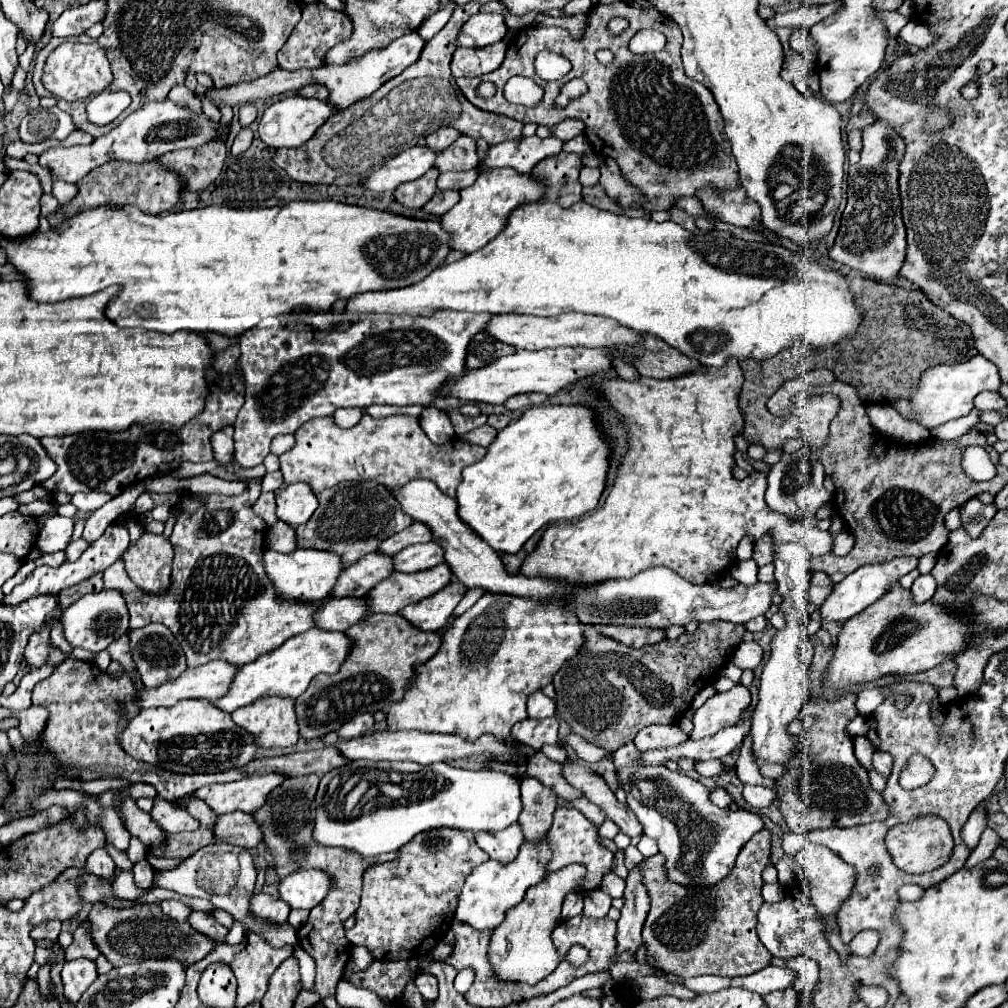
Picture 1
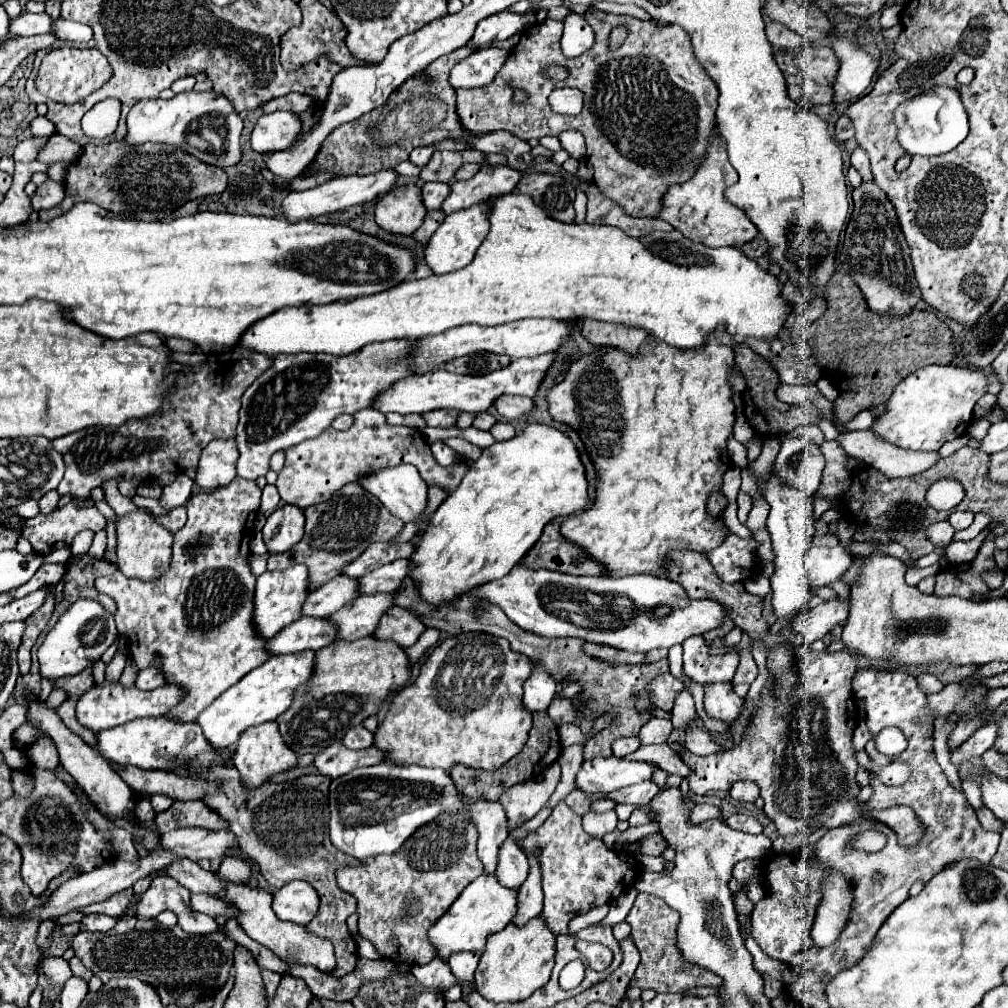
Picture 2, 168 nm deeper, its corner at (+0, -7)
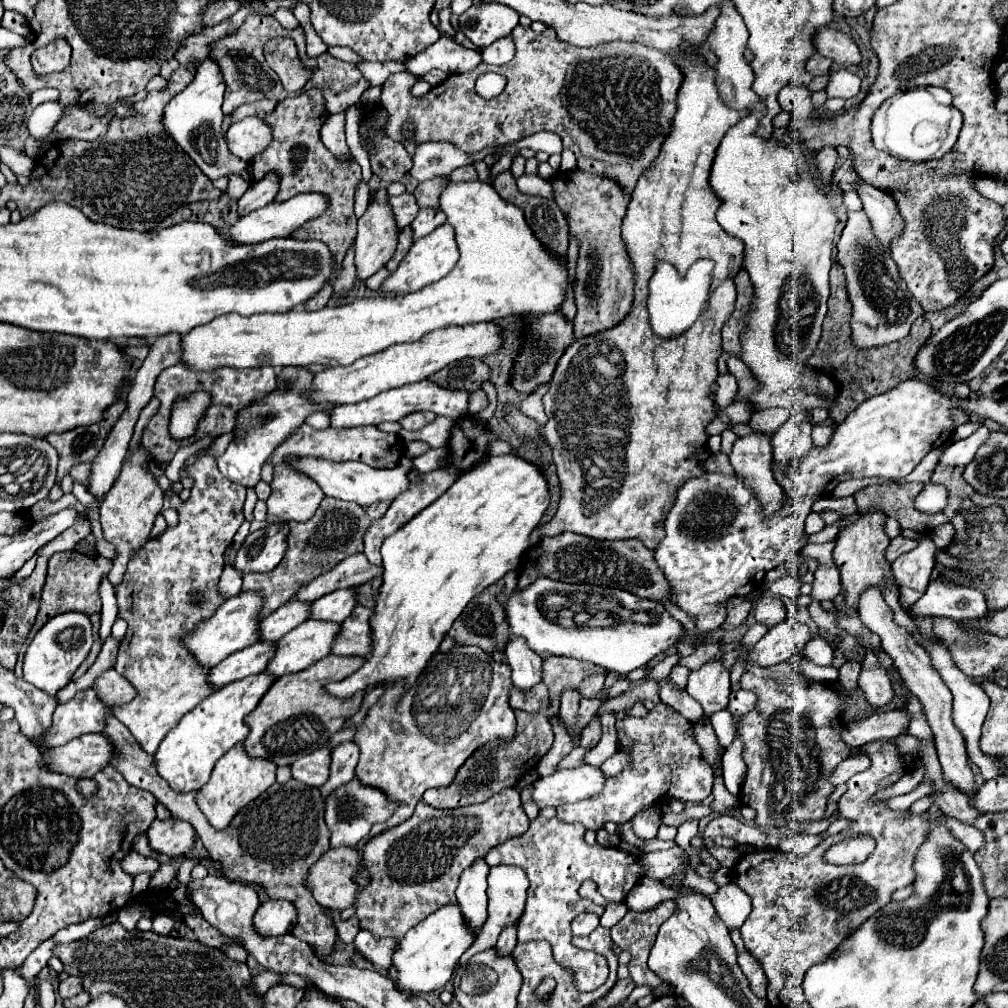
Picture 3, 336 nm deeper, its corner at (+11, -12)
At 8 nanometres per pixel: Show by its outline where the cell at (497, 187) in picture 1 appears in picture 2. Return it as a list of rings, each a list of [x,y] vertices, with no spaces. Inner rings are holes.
[[[477,203],[469,209],[457,211],[449,217],[445,217],[445,221],[439,225],[439,229],[431,235],[427,247],[425,247],[425,263],[427,267],[435,273],[435,275],[443,275],[443,273],[451,273],[457,269],[463,269],[465,265],[469,265],[473,261],[473,255],[477,251],[477,247],[483,243],[487,231],[489,231],[489,223],[487,223],[487,203]]]

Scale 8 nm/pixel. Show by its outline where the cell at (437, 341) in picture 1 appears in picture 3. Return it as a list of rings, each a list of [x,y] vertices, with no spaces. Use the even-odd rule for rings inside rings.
[[[284,366],[278,374],[280,384],[276,390],[272,390],[270,394],[250,402],[248,406],[240,408],[236,414],[236,428],[234,428],[234,438],[228,444],[226,452],[222,456],[218,456],[216,464],[218,470],[222,472],[222,476],[226,476],[228,480],[242,484],[242,486],[256,486],[256,482],[260,480],[260,470],[262,464],[270,458],[270,454],[274,452],[276,446],[284,444],[304,422],[308,416],[312,416],[314,412],[332,412],[334,406],[324,406],[324,404],[316,404],[310,398],[312,390],[312,378],[314,374],[308,368],[302,366]]]

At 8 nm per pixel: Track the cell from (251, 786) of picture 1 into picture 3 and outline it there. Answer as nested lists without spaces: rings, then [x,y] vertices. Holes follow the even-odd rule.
[[[174,816],[166,820],[156,818],[148,828],[148,840],[150,846],[158,852],[168,856],[184,856],[194,848],[196,830],[186,820]]]

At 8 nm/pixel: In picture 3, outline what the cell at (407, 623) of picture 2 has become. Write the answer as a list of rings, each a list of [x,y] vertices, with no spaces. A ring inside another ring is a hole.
[[[356,606],[352,616],[342,622],[340,636],[332,646],[332,654],[340,656],[368,656],[372,650],[372,610]]]

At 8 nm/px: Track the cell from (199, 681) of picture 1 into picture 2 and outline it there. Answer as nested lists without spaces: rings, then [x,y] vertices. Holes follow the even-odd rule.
[[[103,681],[93,685],[91,691],[85,691],[85,695],[79,697],[75,713],[81,727],[87,727],[97,733],[139,717],[161,717],[181,701],[181,695],[183,691],[179,691],[177,685],[163,685],[153,691],[141,691],[137,687],[123,687],[119,681]]]

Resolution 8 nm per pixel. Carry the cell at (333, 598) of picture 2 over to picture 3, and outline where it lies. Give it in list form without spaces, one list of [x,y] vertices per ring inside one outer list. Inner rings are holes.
[[[290,600],[288,604],[280,606],[276,612],[272,612],[268,618],[260,622],[262,640],[280,640],[286,632],[308,620],[310,612],[312,612],[312,602]]]

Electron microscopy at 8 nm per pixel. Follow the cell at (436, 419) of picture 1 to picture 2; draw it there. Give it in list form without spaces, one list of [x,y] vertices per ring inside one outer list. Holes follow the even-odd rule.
[[[443,441],[433,443],[433,445],[431,445],[431,451],[433,451],[435,461],[437,461],[439,465],[443,465],[443,467],[451,467],[451,465],[455,465],[455,463],[461,461],[461,455],[455,453],[451,447],[447,447]]]

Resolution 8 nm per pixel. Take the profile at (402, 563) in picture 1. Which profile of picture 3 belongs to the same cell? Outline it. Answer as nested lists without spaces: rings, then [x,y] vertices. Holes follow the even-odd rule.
[[[344,588],[344,590],[334,590],[330,594],[324,594],[322,598],[312,602],[310,618],[336,620],[336,622],[346,620],[352,614],[352,610],[358,606],[356,594],[358,594],[356,588]]]

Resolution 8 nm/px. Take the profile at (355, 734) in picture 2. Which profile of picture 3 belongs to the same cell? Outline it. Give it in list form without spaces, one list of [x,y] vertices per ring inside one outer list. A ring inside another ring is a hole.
[[[342,742],[338,746],[334,746],[332,750],[332,772],[328,778],[328,784],[324,784],[322,796],[332,794],[334,788],[338,788],[340,784],[346,784],[348,780],[354,778],[354,768],[358,764],[358,756],[360,756],[360,748],[352,742]]]

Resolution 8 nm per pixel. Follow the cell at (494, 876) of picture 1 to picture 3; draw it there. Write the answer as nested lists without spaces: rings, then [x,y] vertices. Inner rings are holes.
[[[458,902],[438,908],[434,914],[430,914],[420,924],[416,924],[410,932],[406,932],[404,940],[396,948],[392,956],[392,964],[398,968],[398,980],[396,980],[398,988],[414,994],[444,988],[460,956],[474,944],[474,940],[476,940],[476,932],[468,928],[468,922]]]

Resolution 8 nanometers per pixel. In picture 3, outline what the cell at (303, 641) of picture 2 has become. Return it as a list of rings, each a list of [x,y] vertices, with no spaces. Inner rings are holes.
[[[260,640],[234,656],[228,656],[222,660],[216,668],[210,670],[210,682],[214,688],[220,688],[228,682],[242,680],[252,674],[260,674],[268,668],[268,660],[272,660],[272,654],[276,652],[276,642],[270,640]]]

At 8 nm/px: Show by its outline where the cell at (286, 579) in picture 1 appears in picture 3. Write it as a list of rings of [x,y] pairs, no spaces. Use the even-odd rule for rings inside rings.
[[[244,590],[238,596],[228,598],[210,620],[200,622],[196,626],[196,630],[184,640],[188,650],[200,660],[200,664],[204,664],[206,668],[214,668],[226,656],[242,650],[246,646],[252,646],[254,642],[260,640],[262,606],[264,606],[264,596],[260,596],[260,592],[252,592],[252,590]]]

